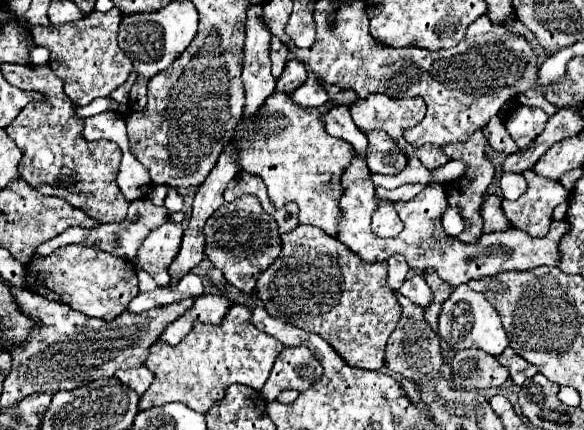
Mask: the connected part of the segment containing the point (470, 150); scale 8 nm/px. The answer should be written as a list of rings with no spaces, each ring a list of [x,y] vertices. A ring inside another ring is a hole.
[[[474,131],[472,137],[468,137],[464,143],[446,143],[440,147],[444,151],[444,155],[448,155],[450,159],[458,159],[462,163],[466,163],[466,171],[460,179],[444,185],[446,189],[446,199],[448,203],[452,203],[454,207],[460,207],[462,211],[462,217],[464,217],[464,231],[458,235],[460,241],[464,243],[474,243],[480,235],[482,235],[482,217],[480,217],[480,205],[482,205],[482,197],[486,193],[486,189],[490,187],[490,183],[494,181],[494,173],[496,173],[496,167],[492,163],[492,159],[488,157],[486,149],[488,149],[488,141],[484,139],[484,133],[482,131]]]

